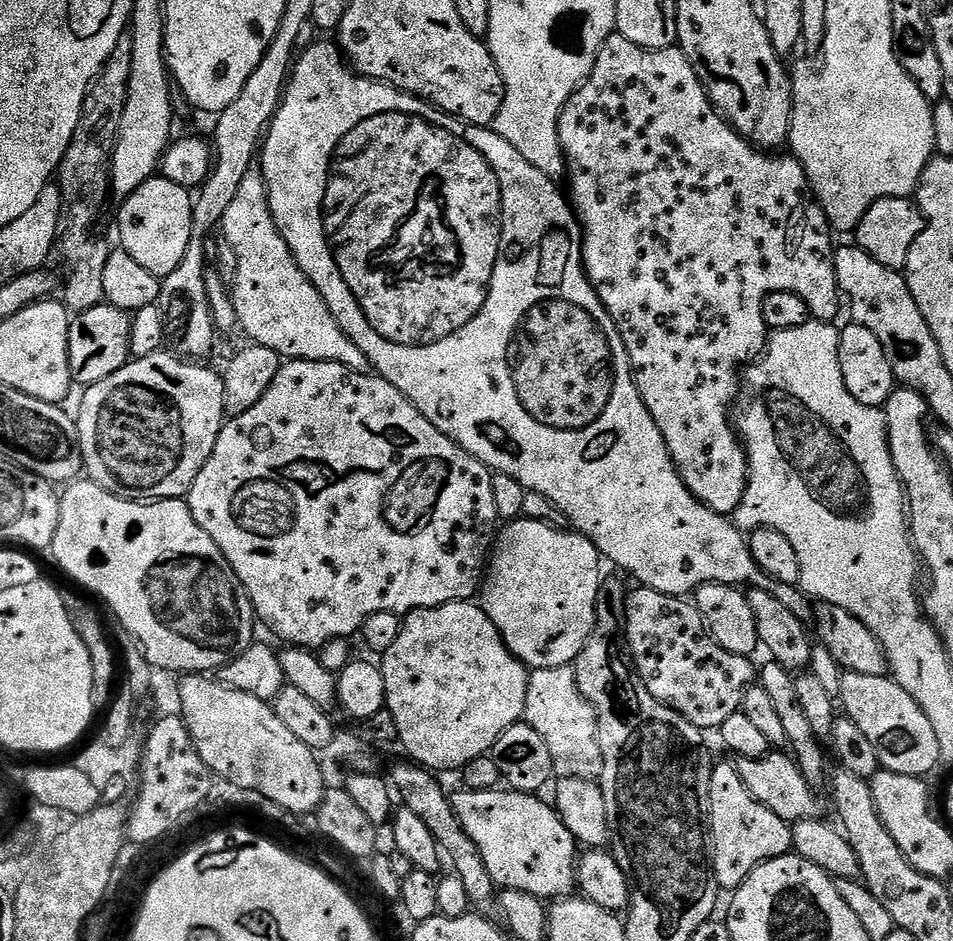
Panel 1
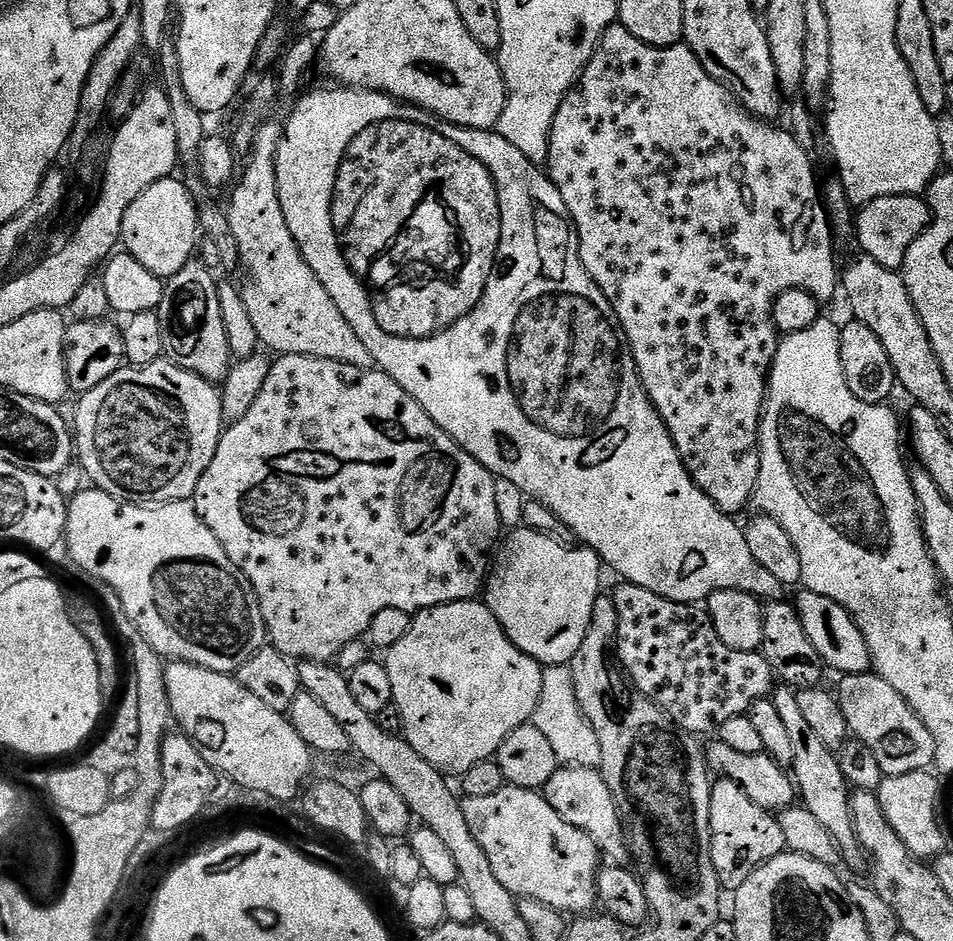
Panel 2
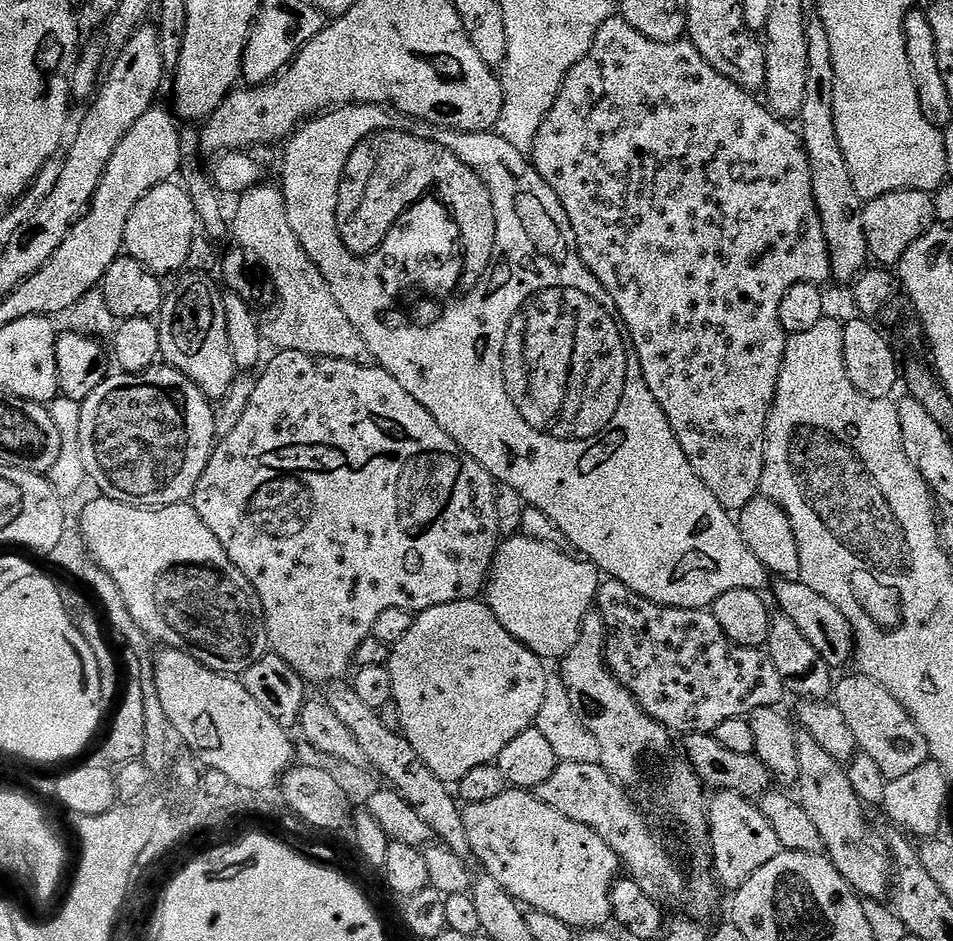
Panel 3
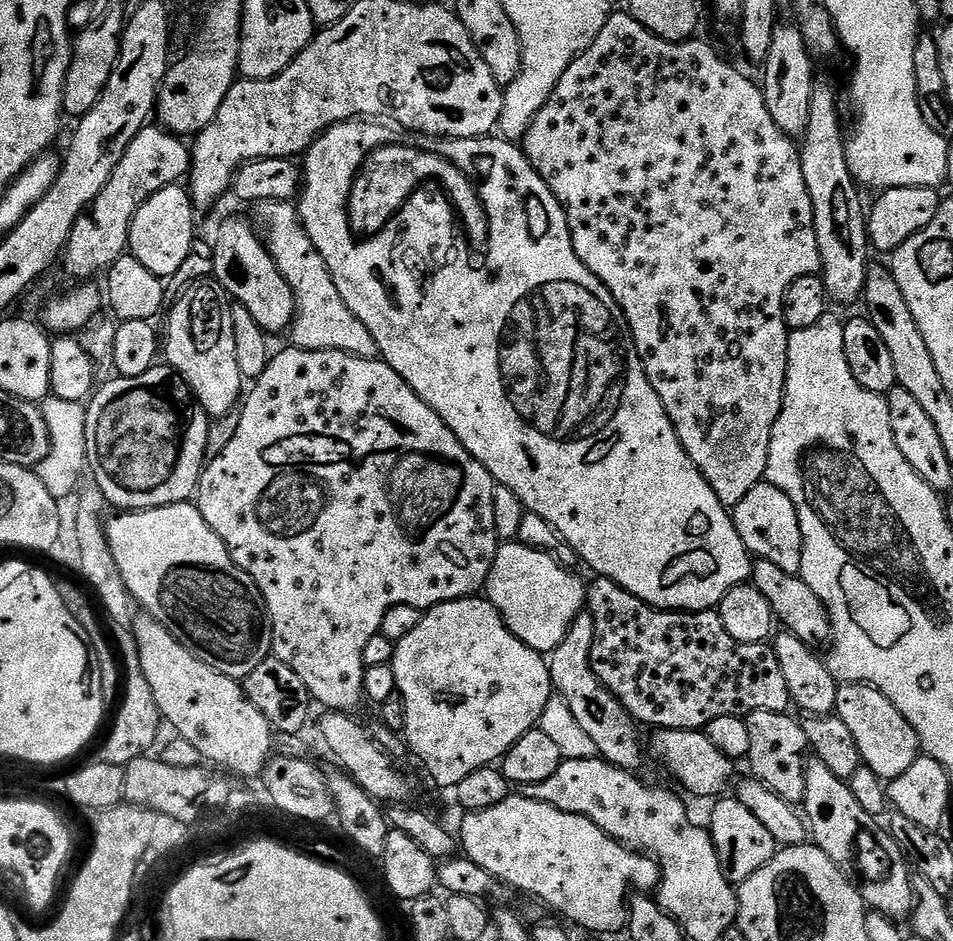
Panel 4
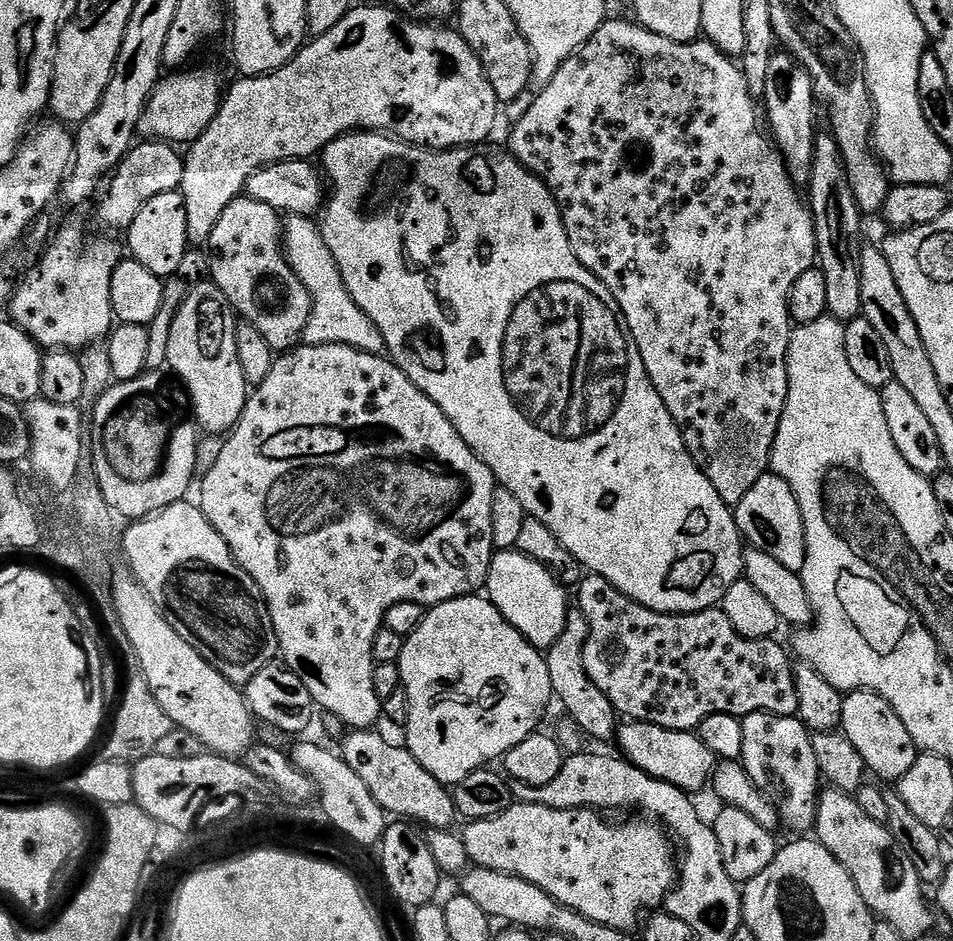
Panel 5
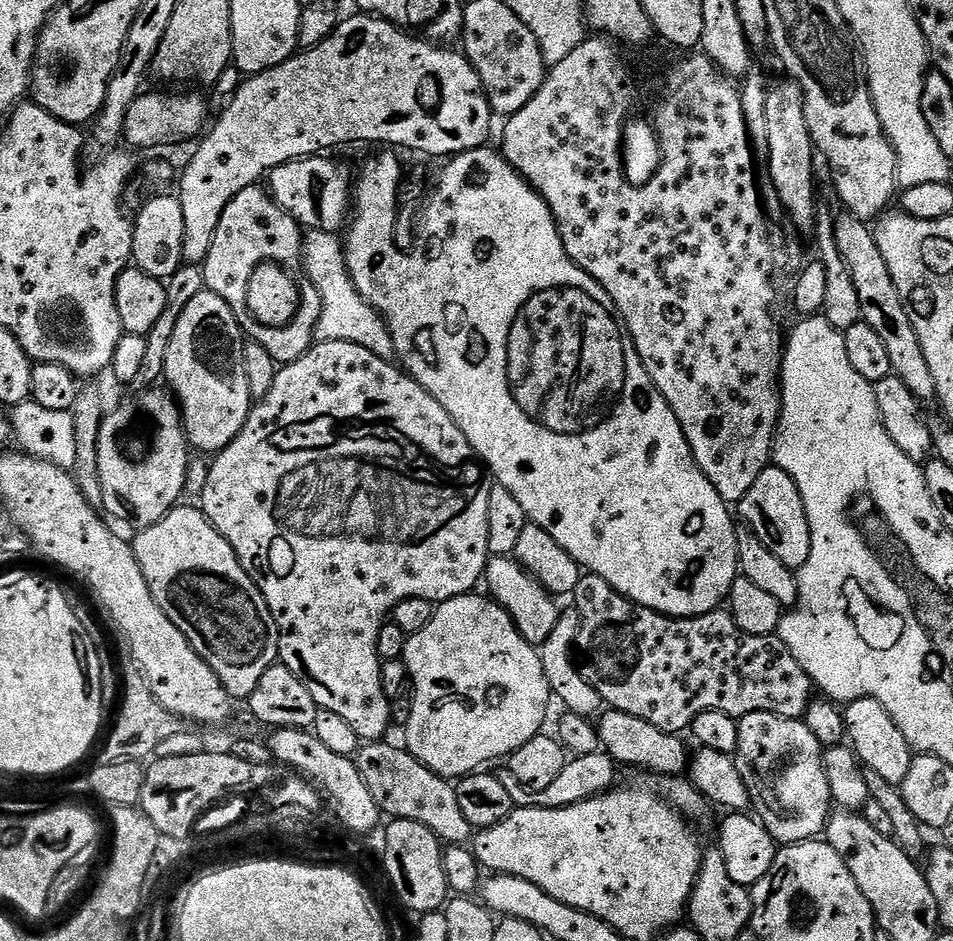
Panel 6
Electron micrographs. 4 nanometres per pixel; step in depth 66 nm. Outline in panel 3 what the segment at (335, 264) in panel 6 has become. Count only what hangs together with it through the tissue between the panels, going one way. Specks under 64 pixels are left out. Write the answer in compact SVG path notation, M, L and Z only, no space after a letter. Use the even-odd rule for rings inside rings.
M261 182L239 197L235 201L236 213L231 213L230 216L230 232L234 238L236 235L235 243L243 248L261 269L264 267L268 271L268 276L276 287L276 305L269 310L268 317L263 317L262 320L262 335L265 341L271 347L273 344L273 349L281 352L301 352L311 356L371 365L372 355L362 334L352 325L350 318L342 314L342 306L334 302L334 294L330 294L330 286L326 286L326 278L322 278L318 266L314 266L302 242L298 242L298 234L294 234L294 226L290 226L283 191L277 185L275 188L268 183Z

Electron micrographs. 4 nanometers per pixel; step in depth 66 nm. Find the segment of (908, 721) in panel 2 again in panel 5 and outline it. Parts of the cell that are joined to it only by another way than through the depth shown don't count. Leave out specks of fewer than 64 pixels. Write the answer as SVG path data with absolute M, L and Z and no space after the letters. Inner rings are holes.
M861 690L859 692L850 692L845 695L842 702L842 722L840 728L850 742L858 749L858 754L862 754L862 762L869 773L877 776L875 779L892 780L899 782L914 766L918 749L914 738L910 738L910 730L902 726L902 718L894 714L890 702L882 698L876 692Z

